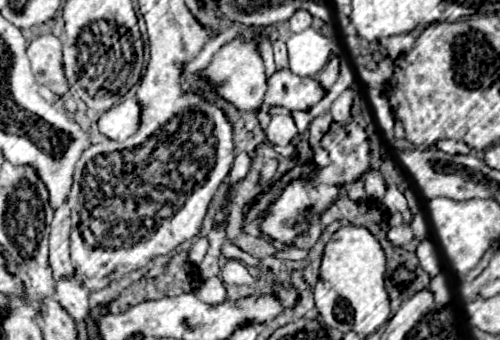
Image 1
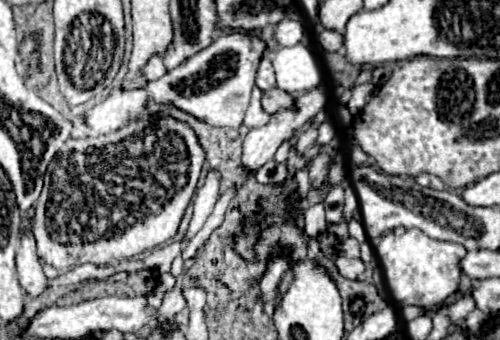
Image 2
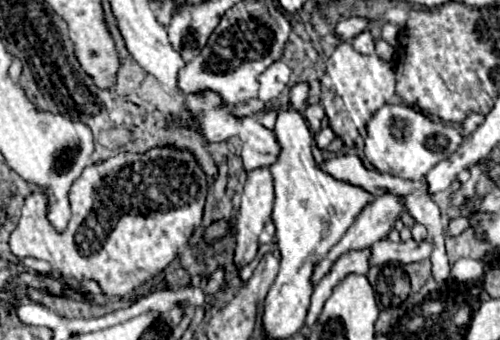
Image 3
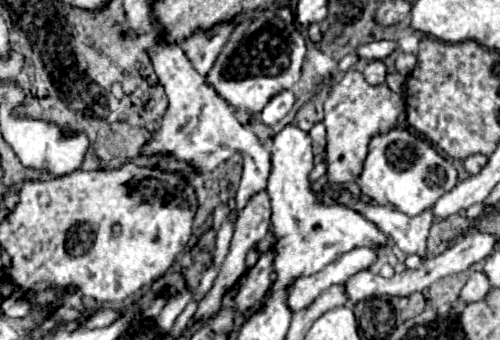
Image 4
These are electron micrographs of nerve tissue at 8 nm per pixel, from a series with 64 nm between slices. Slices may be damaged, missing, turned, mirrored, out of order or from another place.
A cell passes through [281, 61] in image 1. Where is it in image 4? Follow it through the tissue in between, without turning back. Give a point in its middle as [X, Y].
[279, 105]

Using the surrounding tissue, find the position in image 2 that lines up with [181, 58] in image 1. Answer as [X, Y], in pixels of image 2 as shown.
[160, 62]

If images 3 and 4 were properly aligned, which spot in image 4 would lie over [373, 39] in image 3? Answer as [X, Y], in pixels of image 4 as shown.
[383, 69]

